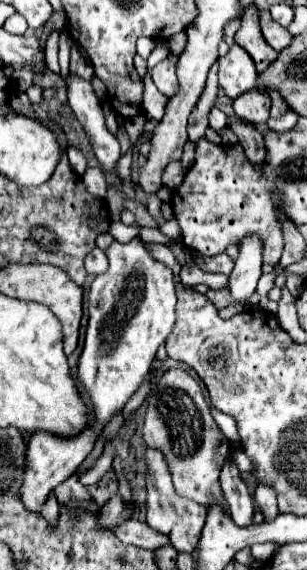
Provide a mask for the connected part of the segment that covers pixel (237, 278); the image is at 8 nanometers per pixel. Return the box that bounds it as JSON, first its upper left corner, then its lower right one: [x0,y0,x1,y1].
[229,238,261,300]

